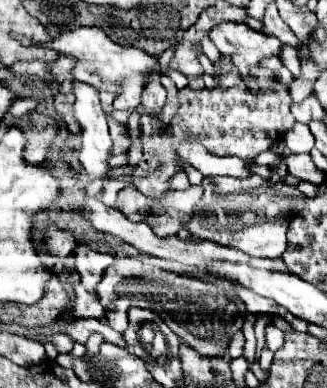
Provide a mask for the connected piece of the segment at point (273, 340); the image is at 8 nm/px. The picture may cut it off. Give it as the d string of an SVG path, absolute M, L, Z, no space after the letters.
M274 316L274 320L271 325L266 328L266 344L273 352L281 348L284 343L284 334L278 326L280 320L280 317Z

